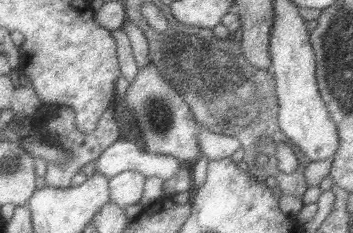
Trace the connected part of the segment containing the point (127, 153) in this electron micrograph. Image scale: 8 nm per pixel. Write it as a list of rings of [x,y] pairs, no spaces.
[[[115,140],[95,160],[95,172],[107,178],[113,178],[119,172],[141,172],[147,178],[159,176],[165,182],[185,168],[187,164],[179,162],[173,156],[143,152],[133,142],[127,142],[127,140]]]

